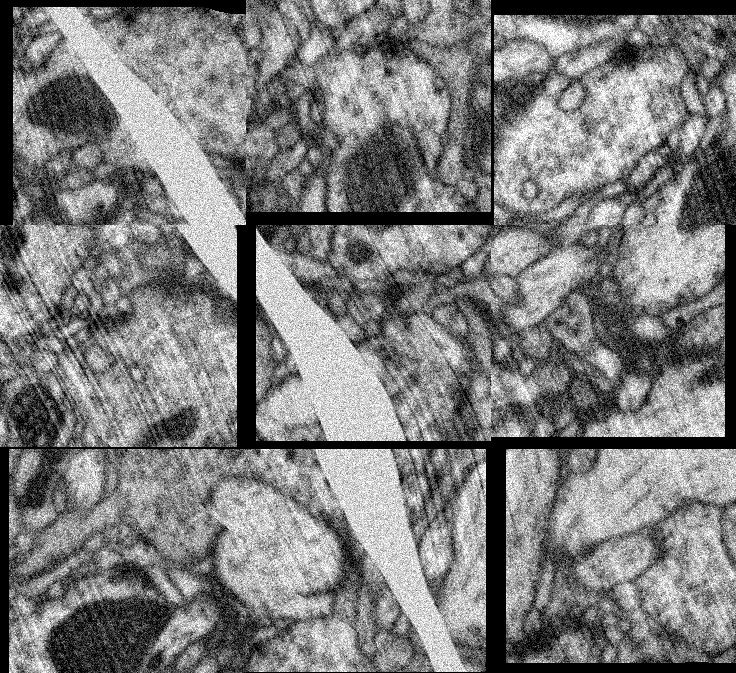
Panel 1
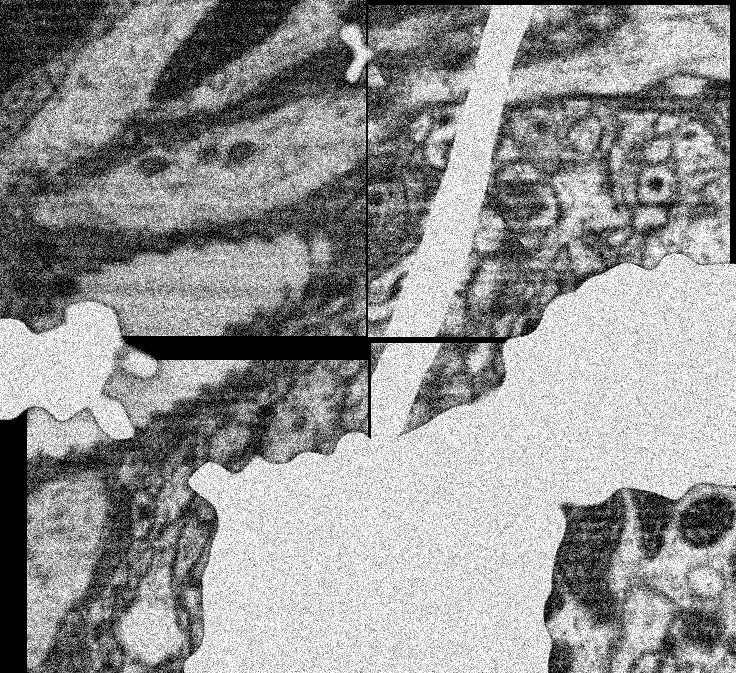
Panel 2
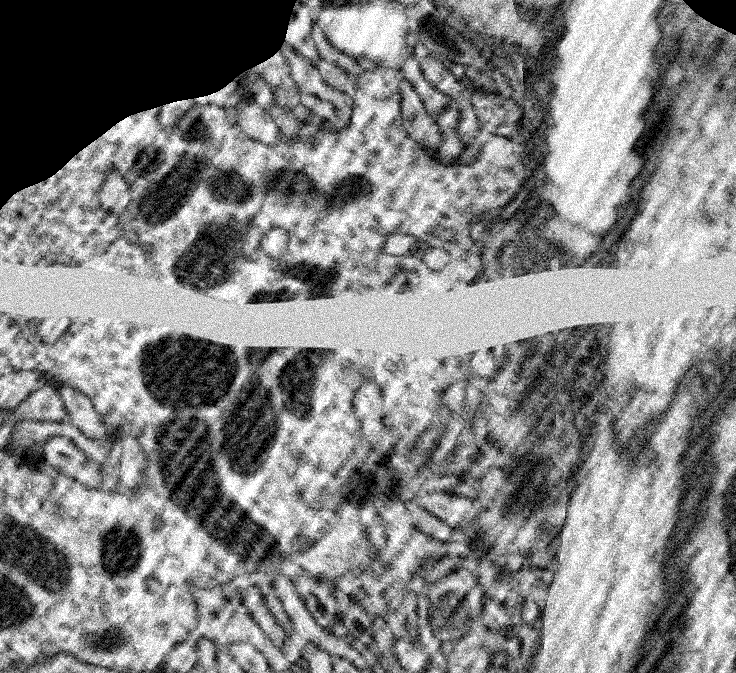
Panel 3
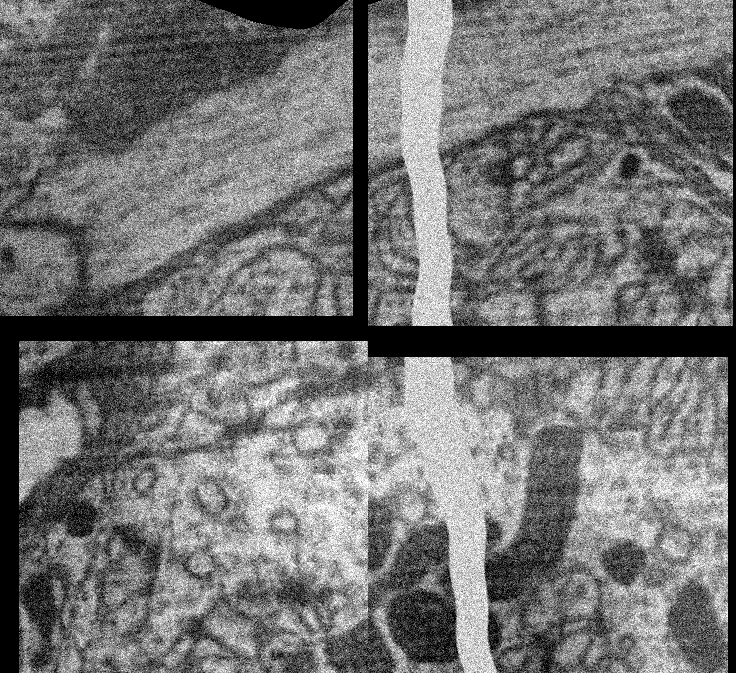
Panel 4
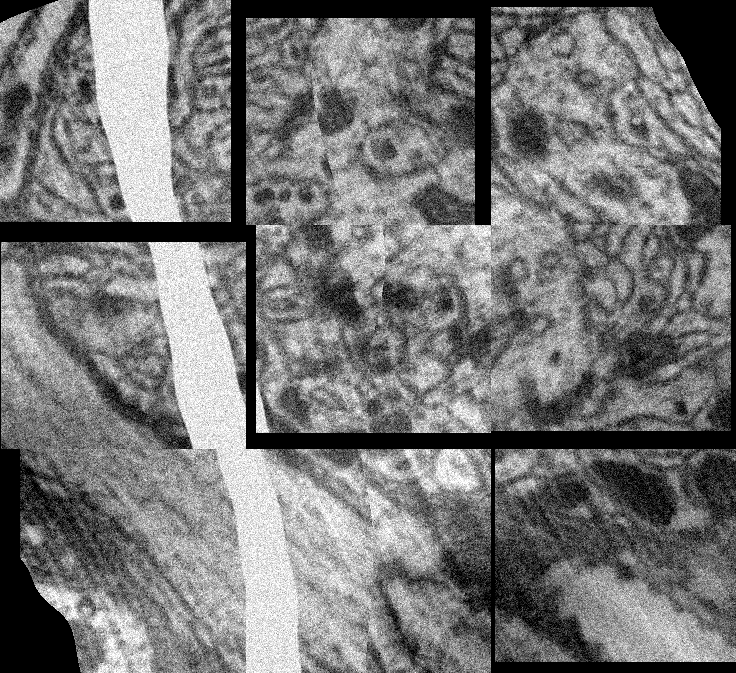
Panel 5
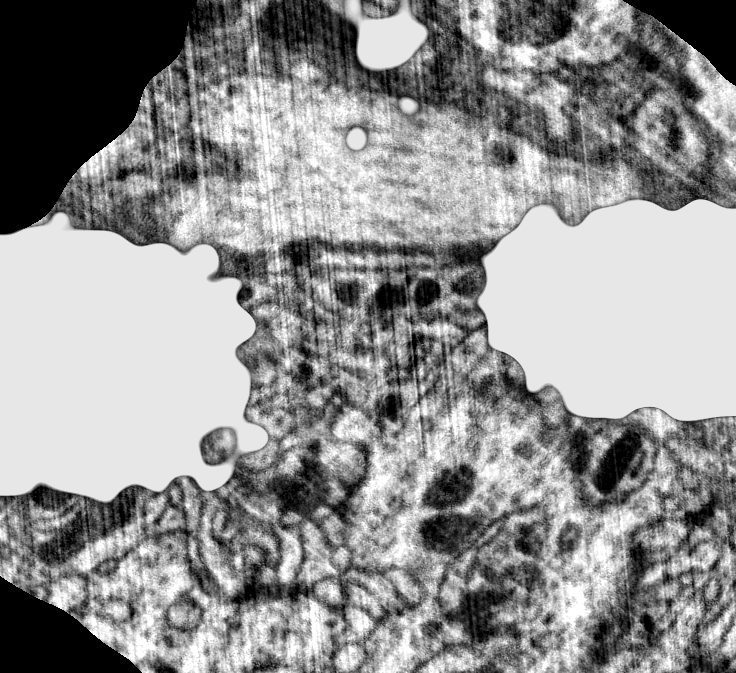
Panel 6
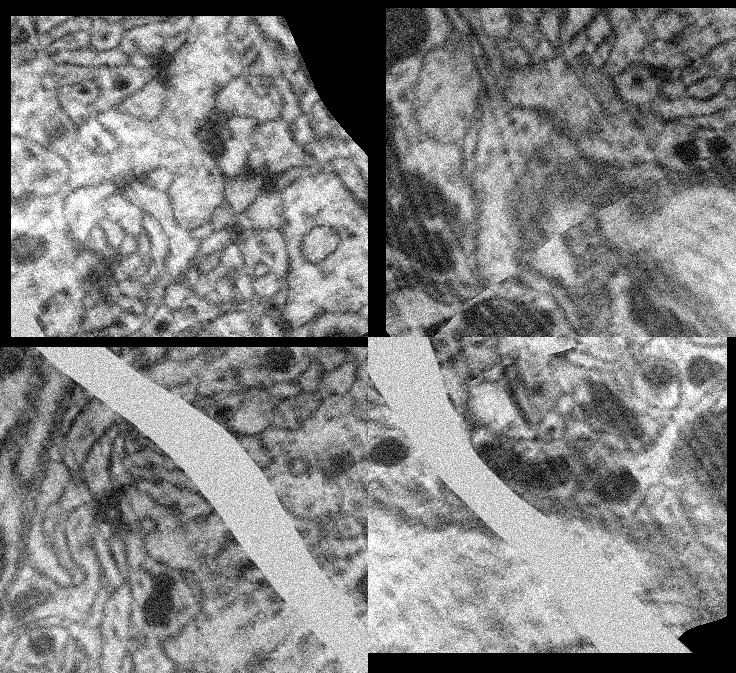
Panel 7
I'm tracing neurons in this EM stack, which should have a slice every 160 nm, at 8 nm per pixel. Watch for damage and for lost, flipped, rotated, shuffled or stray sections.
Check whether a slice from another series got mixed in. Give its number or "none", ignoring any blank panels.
1

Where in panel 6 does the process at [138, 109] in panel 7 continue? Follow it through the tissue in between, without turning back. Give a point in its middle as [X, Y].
[462, 659]

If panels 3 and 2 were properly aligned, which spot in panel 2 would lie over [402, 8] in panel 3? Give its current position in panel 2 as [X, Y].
[109, 625]

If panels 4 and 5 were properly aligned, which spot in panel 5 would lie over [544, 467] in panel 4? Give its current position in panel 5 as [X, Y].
[359, 110]

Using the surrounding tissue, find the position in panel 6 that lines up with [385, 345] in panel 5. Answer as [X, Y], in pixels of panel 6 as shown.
[418, 351]

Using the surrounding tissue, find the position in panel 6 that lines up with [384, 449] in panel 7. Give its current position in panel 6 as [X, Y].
[354, 298]

